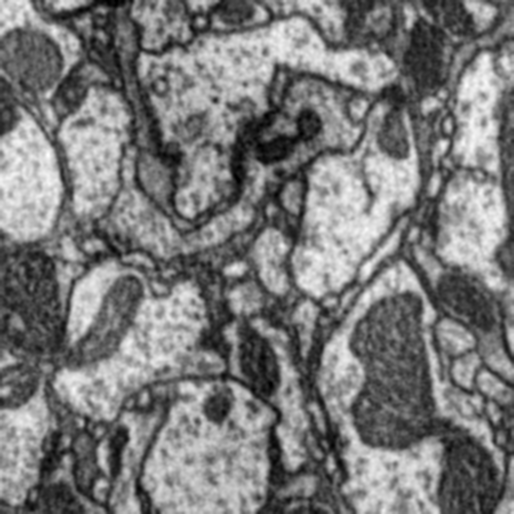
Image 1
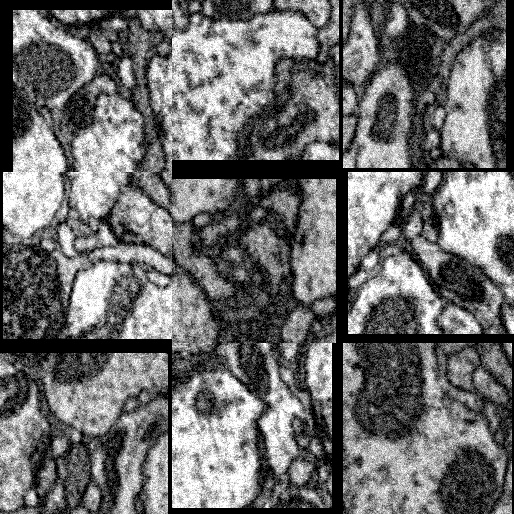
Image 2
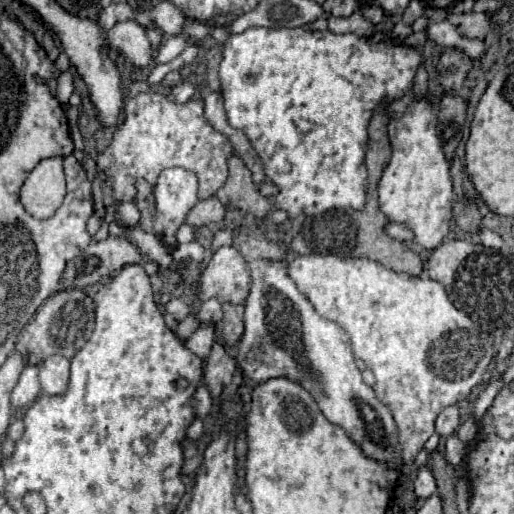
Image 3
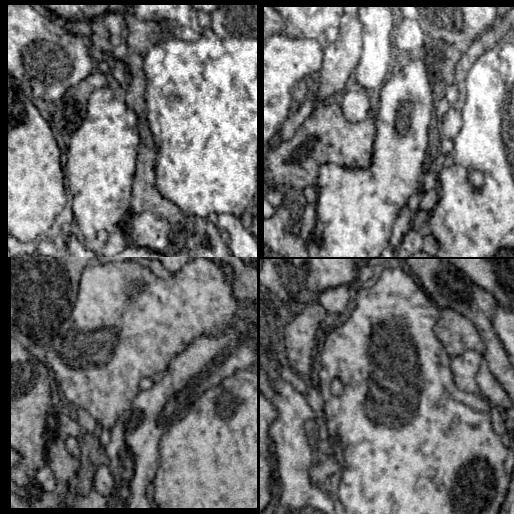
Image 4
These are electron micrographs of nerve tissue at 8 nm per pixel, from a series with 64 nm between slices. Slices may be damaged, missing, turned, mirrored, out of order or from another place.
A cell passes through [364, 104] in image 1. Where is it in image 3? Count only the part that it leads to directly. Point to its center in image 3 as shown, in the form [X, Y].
[180, 94]

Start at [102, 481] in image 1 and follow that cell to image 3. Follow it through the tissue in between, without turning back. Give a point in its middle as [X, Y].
[424, 484]

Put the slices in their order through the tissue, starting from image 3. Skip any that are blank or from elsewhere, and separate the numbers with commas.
3, 4, 2, 1

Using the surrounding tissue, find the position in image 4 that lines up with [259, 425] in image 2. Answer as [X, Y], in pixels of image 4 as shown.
[272, 434]

